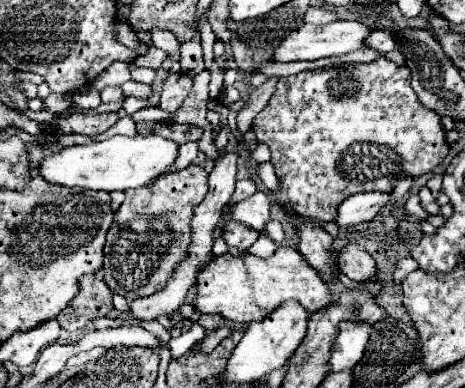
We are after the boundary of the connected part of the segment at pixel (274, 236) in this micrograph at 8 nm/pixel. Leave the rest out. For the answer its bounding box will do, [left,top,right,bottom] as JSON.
[266,220,285,243]

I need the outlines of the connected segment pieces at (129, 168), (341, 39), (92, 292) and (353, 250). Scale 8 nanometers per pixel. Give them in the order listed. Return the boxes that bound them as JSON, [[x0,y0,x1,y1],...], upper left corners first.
[[39,136,179,190],[273,20,371,62],[57,274,113,332],[337,244,375,282]]

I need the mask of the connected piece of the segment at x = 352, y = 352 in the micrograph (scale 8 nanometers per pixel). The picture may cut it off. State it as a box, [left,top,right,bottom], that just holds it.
[329,322,373,372]

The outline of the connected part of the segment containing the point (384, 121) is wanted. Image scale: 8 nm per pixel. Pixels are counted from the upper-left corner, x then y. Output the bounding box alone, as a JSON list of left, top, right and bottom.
[253,58,449,222]

